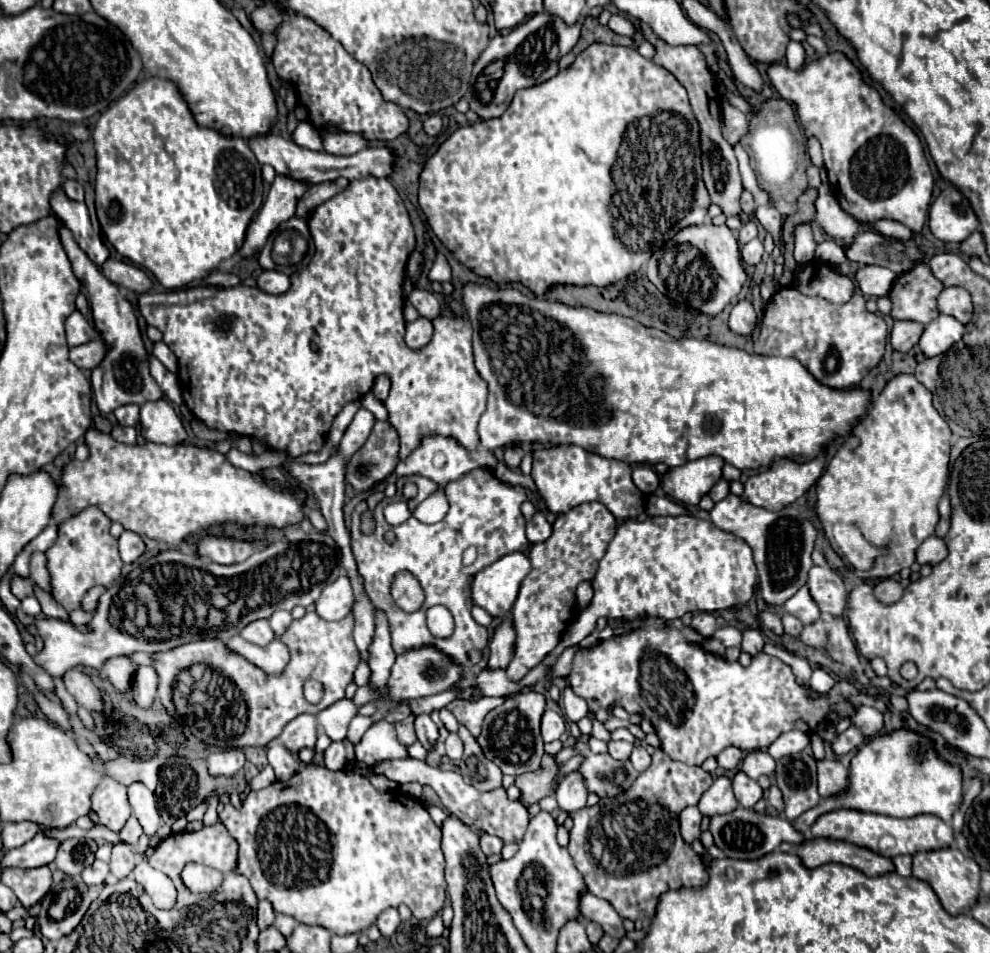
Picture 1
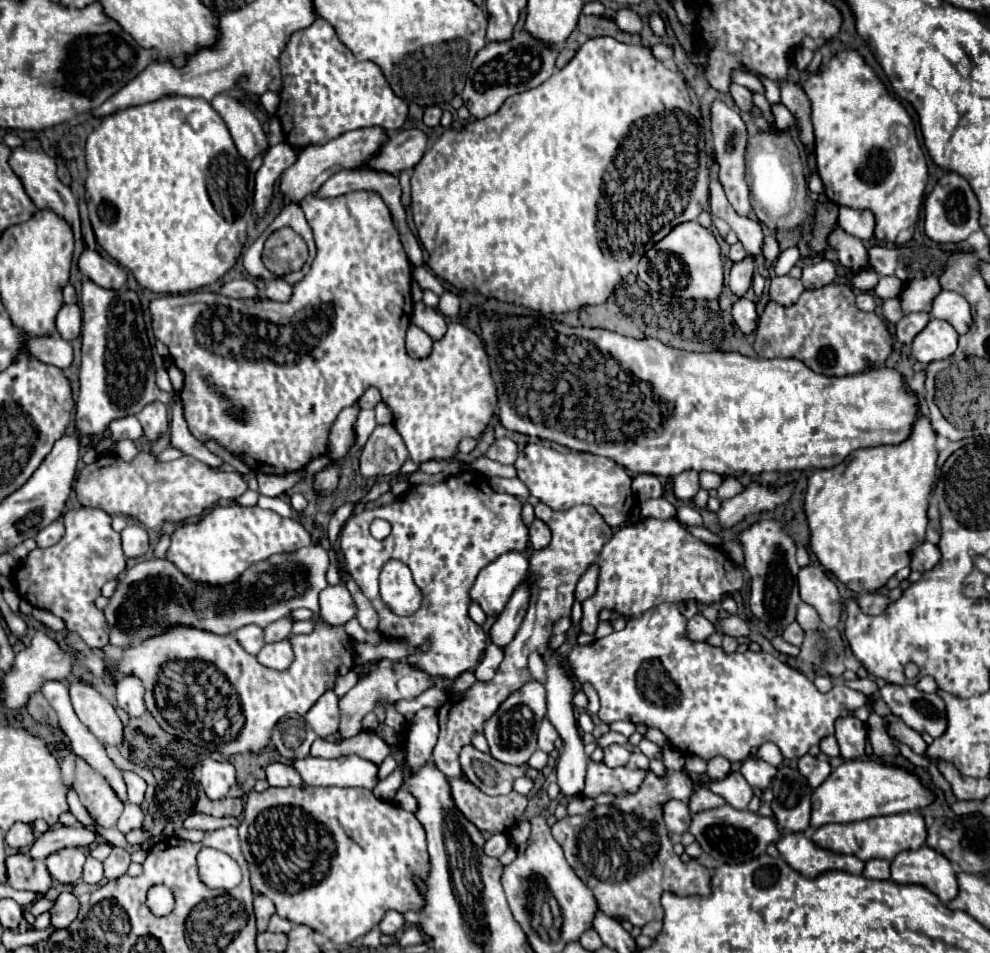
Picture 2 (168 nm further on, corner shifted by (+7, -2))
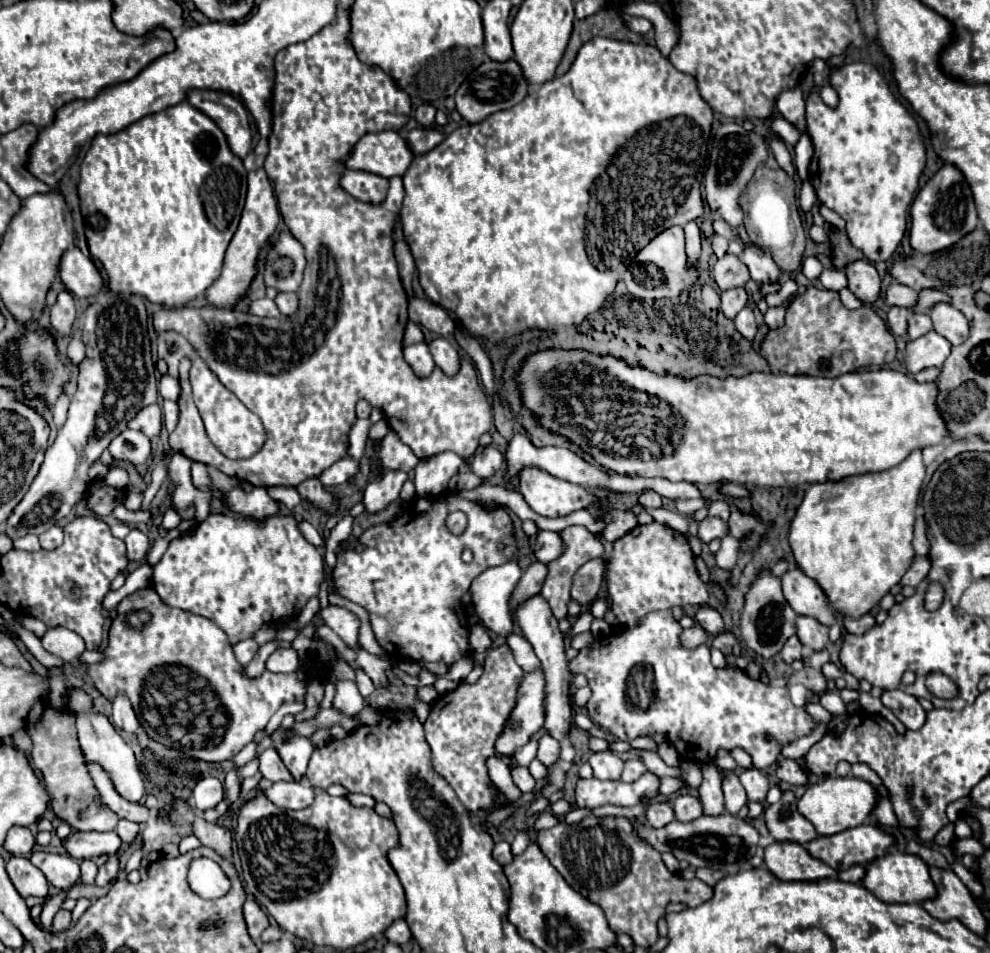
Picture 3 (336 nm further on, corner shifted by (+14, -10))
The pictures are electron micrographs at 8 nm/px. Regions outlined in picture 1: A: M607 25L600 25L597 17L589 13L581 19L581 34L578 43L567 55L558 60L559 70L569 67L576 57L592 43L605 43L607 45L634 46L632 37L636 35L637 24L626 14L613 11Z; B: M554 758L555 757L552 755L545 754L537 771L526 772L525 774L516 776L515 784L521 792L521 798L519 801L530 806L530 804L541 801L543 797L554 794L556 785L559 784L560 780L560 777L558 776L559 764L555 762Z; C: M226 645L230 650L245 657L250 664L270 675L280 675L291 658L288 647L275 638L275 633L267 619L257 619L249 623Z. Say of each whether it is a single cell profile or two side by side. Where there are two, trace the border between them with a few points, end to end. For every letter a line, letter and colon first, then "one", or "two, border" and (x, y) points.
A: two, border (607, 26), (615, 32), (631, 38)
B: one
C: two, border (238, 635), (260, 646), (275, 638)

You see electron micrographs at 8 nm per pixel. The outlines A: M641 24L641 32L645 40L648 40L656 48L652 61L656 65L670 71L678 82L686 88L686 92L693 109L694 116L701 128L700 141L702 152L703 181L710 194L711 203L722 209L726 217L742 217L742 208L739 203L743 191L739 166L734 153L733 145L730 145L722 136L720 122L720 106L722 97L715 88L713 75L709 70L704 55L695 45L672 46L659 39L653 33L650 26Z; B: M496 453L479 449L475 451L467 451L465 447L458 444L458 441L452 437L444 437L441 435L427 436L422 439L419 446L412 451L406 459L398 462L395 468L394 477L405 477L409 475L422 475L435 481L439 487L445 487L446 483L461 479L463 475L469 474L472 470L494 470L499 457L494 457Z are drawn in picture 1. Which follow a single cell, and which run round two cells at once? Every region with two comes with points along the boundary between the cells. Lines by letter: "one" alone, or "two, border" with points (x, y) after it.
A: one
B: one

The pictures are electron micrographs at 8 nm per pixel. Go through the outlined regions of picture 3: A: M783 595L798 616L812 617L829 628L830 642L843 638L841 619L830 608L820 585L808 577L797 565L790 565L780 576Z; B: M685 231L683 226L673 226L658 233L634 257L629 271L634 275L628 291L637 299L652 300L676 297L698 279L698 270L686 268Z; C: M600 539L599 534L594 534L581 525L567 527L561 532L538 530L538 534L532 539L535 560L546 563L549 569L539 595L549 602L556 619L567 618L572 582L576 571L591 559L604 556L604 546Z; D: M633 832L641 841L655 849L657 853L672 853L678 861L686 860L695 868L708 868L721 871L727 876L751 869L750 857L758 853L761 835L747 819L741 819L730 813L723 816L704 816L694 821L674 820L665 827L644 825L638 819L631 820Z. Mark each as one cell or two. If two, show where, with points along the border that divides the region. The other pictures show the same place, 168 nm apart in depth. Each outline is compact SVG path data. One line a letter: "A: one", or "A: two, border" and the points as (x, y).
A: one
B: one
C: two, border (560, 532), (559, 535), (563, 541), (564, 550), (557, 558), (546, 563)
D: one

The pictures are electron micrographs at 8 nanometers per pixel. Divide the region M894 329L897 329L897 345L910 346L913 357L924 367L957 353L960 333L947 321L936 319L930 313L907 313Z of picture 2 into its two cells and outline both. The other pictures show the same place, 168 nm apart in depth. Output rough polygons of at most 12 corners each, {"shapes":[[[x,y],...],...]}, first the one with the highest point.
{"shapes":[[[907,313],[895,324],[897,345],[912,344],[930,313]],[[930,316],[910,344],[924,367],[957,353],[959,335]]]}

